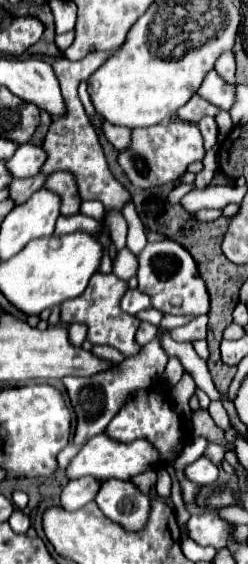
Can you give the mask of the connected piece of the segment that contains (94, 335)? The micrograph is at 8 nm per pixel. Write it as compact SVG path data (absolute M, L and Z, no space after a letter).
M96 272L88 284L88 288L84 290L84 296L66 300L64 304L60 304L60 320L62 322L80 322L88 326L88 340L92 344L108 344L114 346L122 352L124 358L134 356L136 352L142 350L142 346L136 342L136 330L140 326L140 320L136 316L130 316L126 312L122 312L120 308L120 300L128 290L128 282L120 280L114 274L102 274Z

